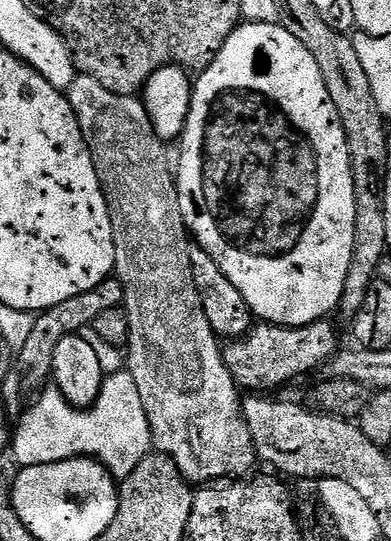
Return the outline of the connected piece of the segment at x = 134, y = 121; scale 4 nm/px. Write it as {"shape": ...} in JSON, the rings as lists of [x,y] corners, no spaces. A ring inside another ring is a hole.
{"shape":[[[77,75],[75,82],[68,87],[66,95],[70,106],[74,110],[74,114],[78,118],[78,126],[82,130],[82,138],[86,138],[86,146],[94,158],[94,170],[98,174],[104,197],[108,203],[112,233],[114,234],[114,246],[116,247],[114,276],[115,279],[122,282],[124,287],[122,307],[128,313],[128,321],[130,322],[130,338],[128,339],[126,349],[126,370],[134,378],[134,386],[138,386],[138,394],[142,398],[142,406],[146,406],[146,418],[150,422],[153,449],[163,454],[163,456],[169,456],[174,462],[174,466],[178,466],[178,470],[183,476],[196,486],[213,480],[247,477],[253,471],[251,468],[258,464],[256,447],[252,444],[250,430],[244,421],[241,389],[234,382],[234,378],[226,366],[224,348],[217,337],[216,331],[210,326],[210,322],[206,318],[206,310],[202,310],[202,298],[194,286],[194,270],[190,266],[190,254],[192,253],[193,245],[190,243],[190,233],[186,222],[182,218],[182,206],[178,198],[178,190],[176,189],[174,164],[173,161],[172,164],[168,161],[169,145],[157,136],[154,126],[148,117],[148,111],[143,99],[136,96],[119,96],[110,90],[106,90],[106,86],[99,84],[95,78],[82,75]]]}

